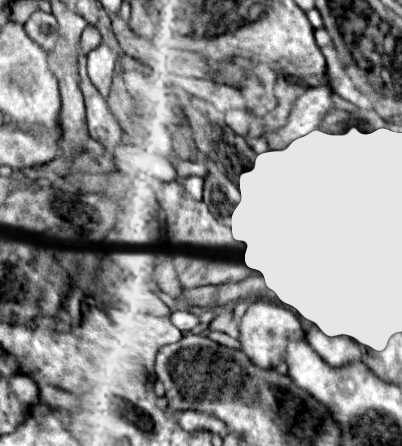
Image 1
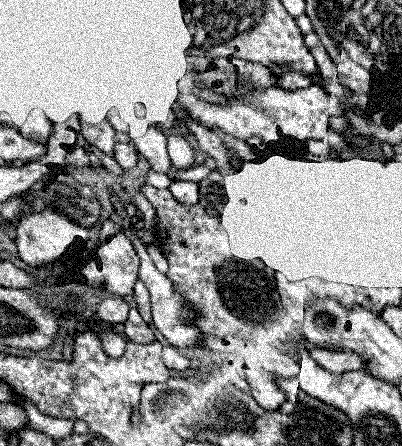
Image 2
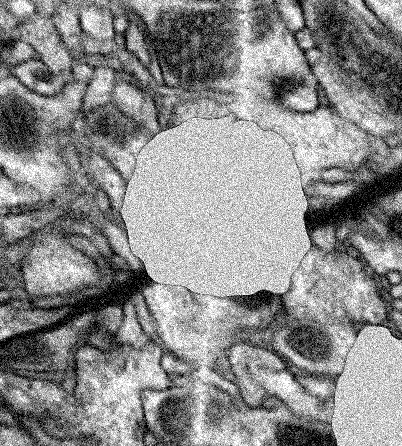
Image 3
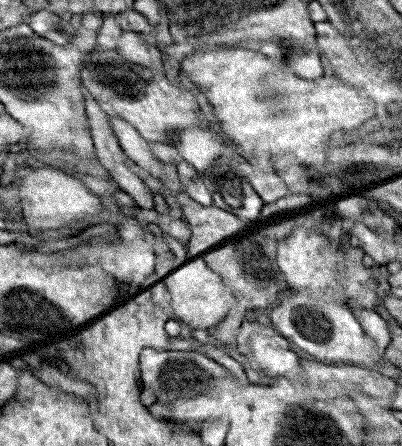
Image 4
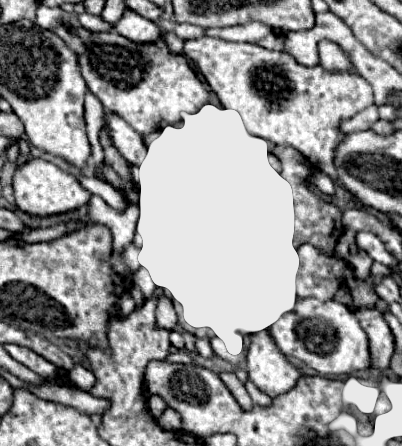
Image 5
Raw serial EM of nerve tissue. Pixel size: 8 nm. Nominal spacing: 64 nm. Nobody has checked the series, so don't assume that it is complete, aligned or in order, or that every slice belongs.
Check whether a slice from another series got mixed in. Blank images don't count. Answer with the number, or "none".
none

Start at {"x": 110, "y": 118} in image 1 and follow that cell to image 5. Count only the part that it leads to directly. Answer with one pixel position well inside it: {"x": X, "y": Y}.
{"x": 128, "y": 142}

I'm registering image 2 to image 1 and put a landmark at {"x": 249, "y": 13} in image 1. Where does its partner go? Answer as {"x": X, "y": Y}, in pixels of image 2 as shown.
{"x": 242, "y": 24}

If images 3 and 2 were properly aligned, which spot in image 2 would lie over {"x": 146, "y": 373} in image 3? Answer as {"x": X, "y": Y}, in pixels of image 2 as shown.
{"x": 145, "y": 364}

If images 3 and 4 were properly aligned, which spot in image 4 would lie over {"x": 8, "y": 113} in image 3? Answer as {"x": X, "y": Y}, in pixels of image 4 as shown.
{"x": 16, "y": 57}

